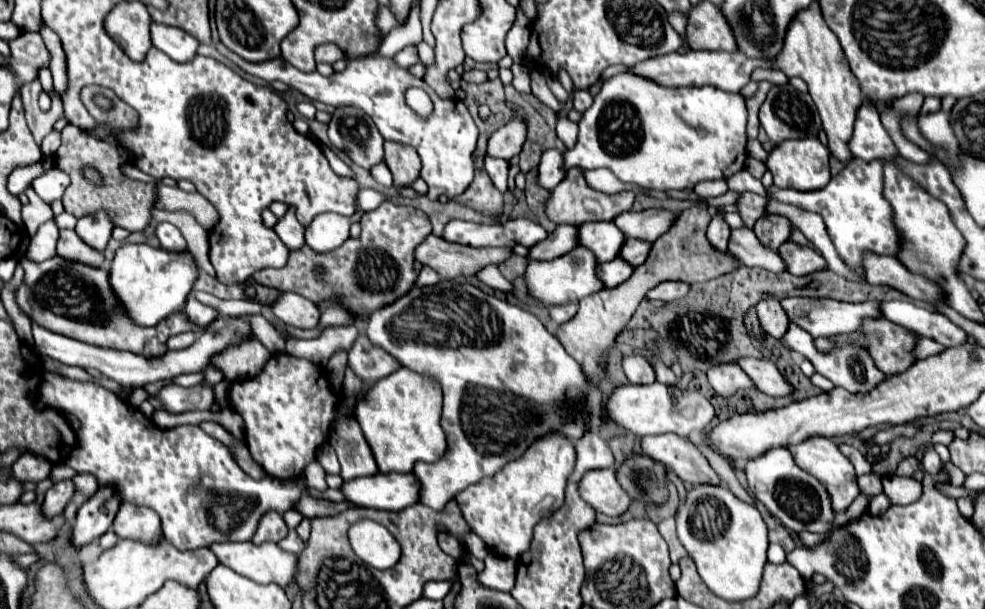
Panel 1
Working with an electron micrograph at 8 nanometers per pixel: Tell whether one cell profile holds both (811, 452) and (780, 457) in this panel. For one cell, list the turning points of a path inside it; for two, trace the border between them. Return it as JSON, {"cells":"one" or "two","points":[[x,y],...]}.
{"cells":"two","points":[[788,448],[794,456],[795,462],[804,471],[808,471],[815,478],[818,478],[819,482],[822,482],[823,486],[826,486],[827,489]]}

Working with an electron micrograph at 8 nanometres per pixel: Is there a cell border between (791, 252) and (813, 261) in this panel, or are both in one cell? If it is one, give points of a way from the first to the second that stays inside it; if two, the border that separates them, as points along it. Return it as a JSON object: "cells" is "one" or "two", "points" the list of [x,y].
{"cells":"one","points":[[802,255]]}

